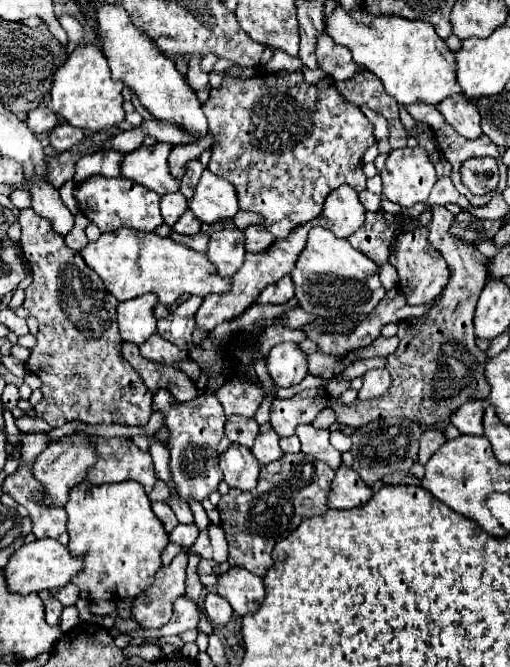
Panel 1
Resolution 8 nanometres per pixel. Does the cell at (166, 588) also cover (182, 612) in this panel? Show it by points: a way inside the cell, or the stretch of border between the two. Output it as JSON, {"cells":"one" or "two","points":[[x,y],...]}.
{"cells":"two","points":[[140,628],[159,629],[165,627],[170,622],[170,617],[172,617],[172,611],[175,600],[185,593]]}

